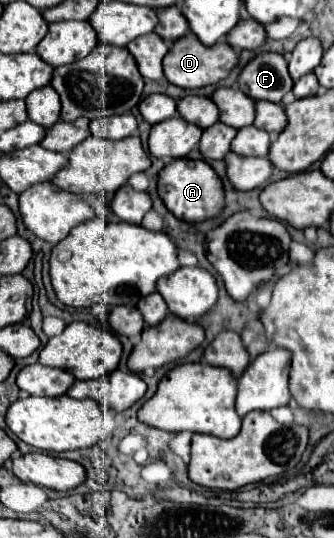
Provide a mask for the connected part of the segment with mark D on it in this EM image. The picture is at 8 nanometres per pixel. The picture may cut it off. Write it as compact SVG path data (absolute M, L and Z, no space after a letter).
M189 34L185 38L179 38L167 52L167 56L163 58L163 72L171 84L193 90L225 80L237 66L237 62L239 56L231 46L227 46L227 42L219 42L219 46L203 46L199 38L195 38L195 34Z

